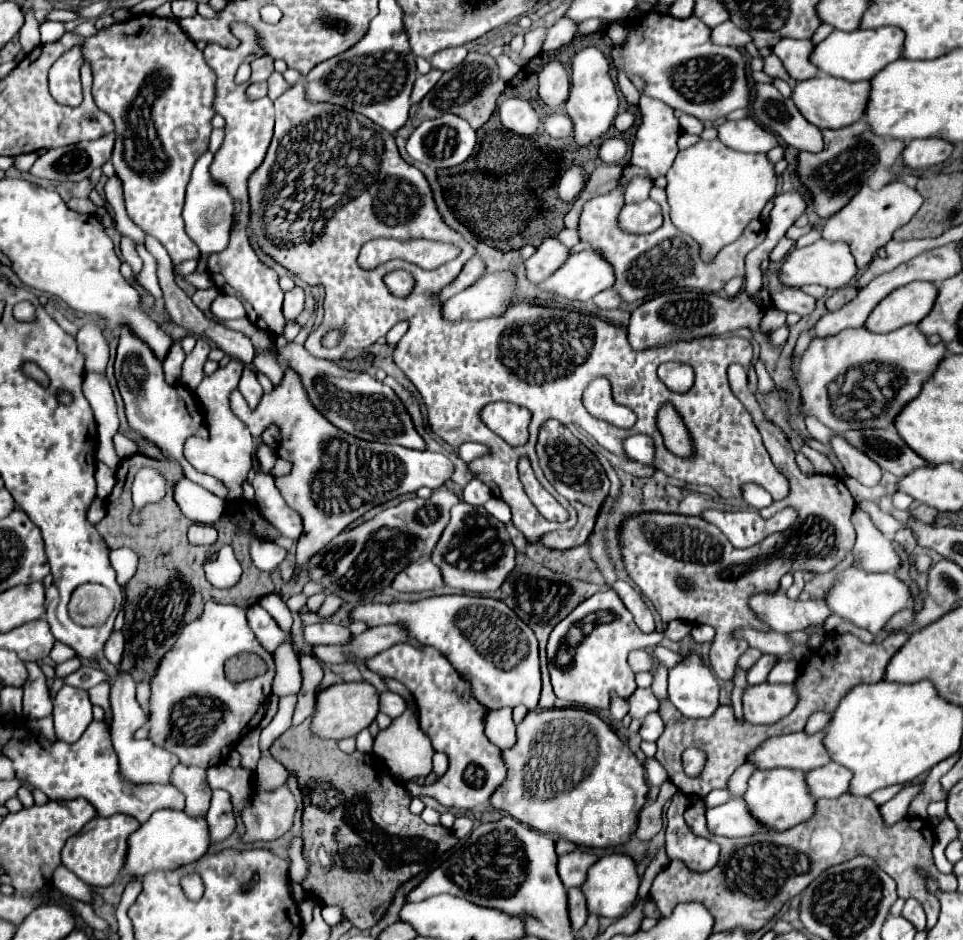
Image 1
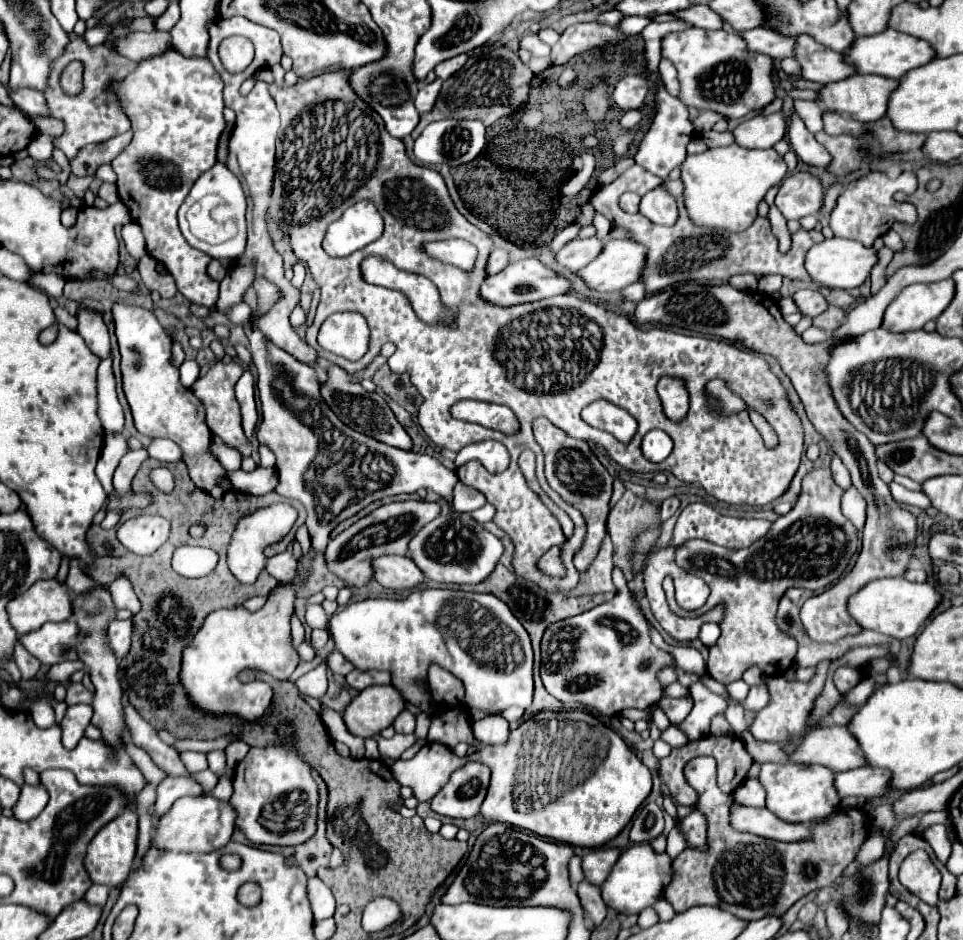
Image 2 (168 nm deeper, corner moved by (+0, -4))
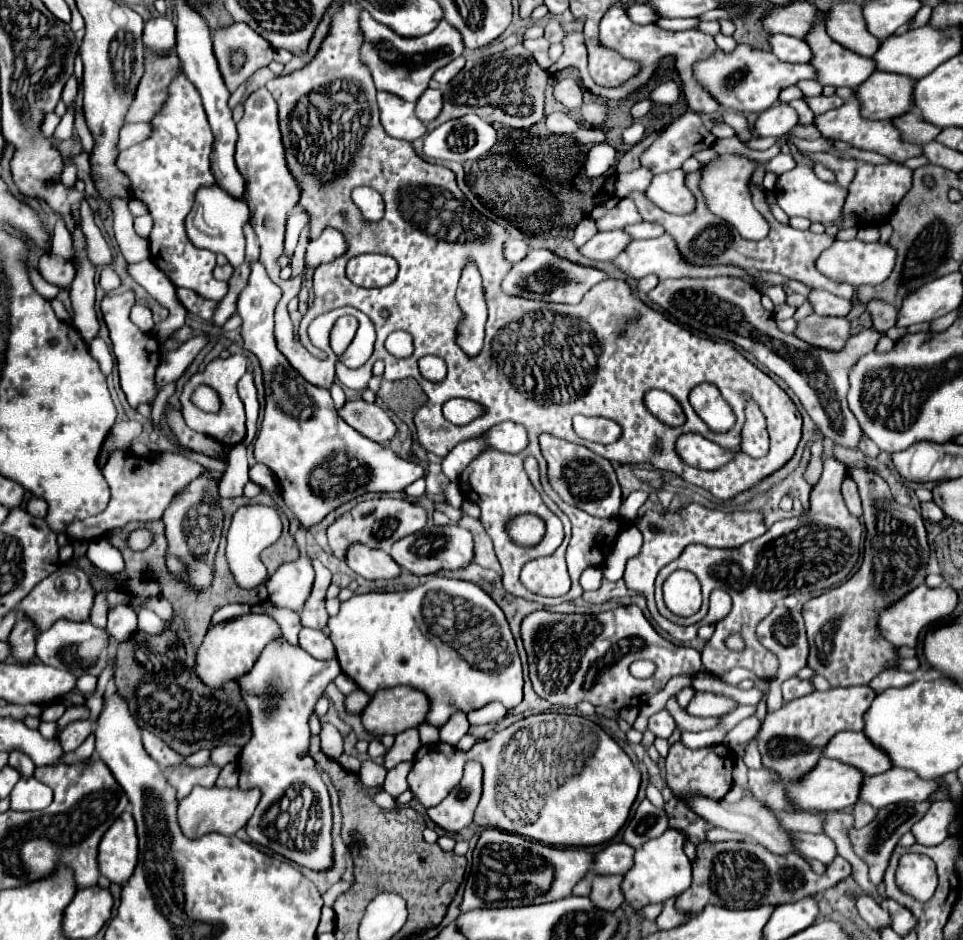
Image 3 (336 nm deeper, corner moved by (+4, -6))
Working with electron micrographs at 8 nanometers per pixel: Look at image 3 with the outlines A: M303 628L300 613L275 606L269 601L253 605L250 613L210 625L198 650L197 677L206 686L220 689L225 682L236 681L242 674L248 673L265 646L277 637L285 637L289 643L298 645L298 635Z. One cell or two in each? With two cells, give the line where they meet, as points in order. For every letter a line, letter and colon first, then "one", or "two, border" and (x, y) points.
A: two, border (250, 613), (265, 613), (271, 616), (277, 622), (282, 636)

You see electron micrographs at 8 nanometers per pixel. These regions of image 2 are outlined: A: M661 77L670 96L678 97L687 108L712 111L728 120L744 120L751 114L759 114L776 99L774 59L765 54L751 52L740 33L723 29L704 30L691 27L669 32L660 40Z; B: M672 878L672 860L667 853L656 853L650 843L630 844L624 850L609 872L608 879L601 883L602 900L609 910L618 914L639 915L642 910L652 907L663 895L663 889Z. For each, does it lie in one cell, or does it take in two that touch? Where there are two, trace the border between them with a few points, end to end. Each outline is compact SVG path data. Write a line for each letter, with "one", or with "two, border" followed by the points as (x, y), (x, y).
A: two, border (661, 59), (666, 59), (676, 70), (676, 80), (679, 87), (678, 96)
B: one

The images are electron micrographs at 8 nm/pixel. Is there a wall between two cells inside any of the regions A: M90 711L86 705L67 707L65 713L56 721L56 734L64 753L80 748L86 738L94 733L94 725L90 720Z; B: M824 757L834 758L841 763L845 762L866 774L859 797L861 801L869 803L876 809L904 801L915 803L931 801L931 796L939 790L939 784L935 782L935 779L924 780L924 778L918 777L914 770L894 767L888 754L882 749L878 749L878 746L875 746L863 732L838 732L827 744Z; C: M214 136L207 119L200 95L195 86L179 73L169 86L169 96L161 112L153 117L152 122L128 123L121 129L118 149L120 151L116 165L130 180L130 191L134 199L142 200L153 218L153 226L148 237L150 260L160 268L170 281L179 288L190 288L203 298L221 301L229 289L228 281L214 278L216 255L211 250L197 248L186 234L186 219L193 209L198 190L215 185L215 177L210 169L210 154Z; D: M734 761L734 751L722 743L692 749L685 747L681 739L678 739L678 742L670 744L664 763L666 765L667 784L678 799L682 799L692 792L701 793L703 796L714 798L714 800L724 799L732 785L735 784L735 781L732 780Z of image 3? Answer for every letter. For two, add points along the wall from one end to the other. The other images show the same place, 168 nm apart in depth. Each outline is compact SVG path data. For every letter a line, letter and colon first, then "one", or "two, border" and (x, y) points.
A: two, border (87, 719), (69, 723), (60, 732), (58, 738)
B: two, border (893, 767), (891, 766), (882, 773), (866, 776)
C: two, border (149, 123), (153, 129), (147, 138), (120, 151)
D: one

